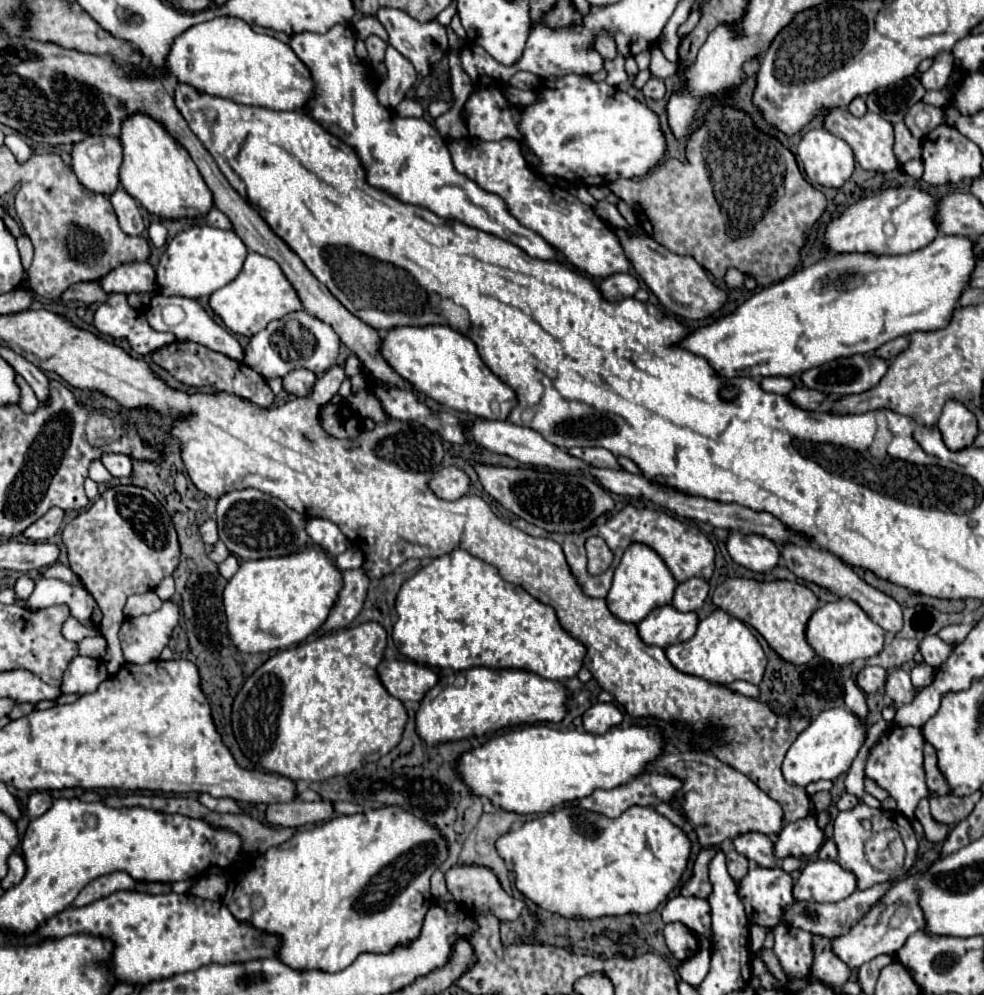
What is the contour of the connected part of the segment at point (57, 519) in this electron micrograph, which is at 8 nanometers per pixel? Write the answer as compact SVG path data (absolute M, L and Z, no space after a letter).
M53 507L53 509L47 511L41 519L37 519L33 525L29 525L23 535L32 541L48 541L59 531L61 521L63 521L63 515L65 515L63 509Z

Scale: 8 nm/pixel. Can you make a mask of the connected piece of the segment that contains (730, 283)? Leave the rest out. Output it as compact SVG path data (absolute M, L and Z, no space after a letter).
M729 269L727 275L725 275L725 285L729 289L741 289L743 281L745 281L745 275L741 271L737 271L737 269Z

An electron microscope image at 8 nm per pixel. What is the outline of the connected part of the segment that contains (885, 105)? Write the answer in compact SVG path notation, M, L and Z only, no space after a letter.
M911 75L895 85L889 85L885 89L873 91L871 95L865 97L867 109L881 115L883 119L887 119L889 123L901 123L905 113L909 111L911 105L915 105L917 101L921 101L921 97L925 95L925 89L921 85L921 81Z

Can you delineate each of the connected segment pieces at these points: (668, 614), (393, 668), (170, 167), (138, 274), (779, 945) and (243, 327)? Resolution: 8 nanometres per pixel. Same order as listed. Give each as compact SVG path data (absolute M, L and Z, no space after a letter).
M665 605L651 611L651 615L637 625L637 629L639 637L647 645L667 649L671 643L683 643L691 639L691 635L697 631L697 623L699 621L695 613L679 613L671 605Z
M391 661L377 667L383 687L399 701L421 701L423 695L437 683L437 675L413 661Z
M145 113L129 115L123 119L119 141L123 147L123 163L119 169L121 187L149 213L165 219L207 215L207 211L213 207L209 187L205 185L191 155L187 155L187 149L175 141L159 121Z
M135 261L135 263L123 263L109 275L105 275L101 281L101 287L111 293L145 293L155 291L155 269L149 261Z
M777 925L775 927L775 955L783 965L783 971L789 977L811 979L811 963L813 963L813 943L807 931L799 931L795 927Z
M259 253L247 255L241 273L231 283L217 289L211 295L209 305L223 319L223 323L227 325L229 331L233 331L235 335L245 335L245 337L259 333L273 319L281 319L281 317L301 309L299 295L293 289L293 285L287 281L287 277L283 275L279 263L275 263L271 257L265 257Z

